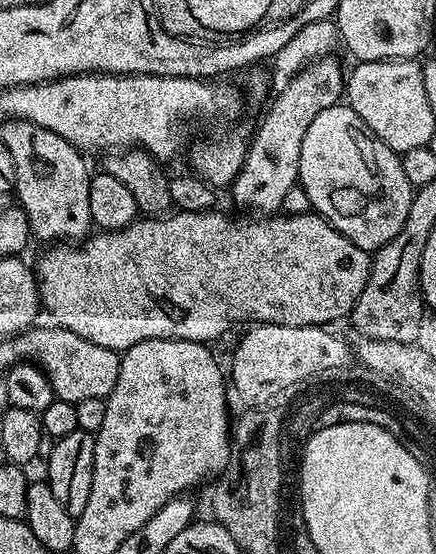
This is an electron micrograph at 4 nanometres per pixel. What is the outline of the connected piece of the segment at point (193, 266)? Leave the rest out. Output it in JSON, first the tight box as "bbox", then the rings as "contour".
{"bbox":[34,209,372,353],"contour":[[[212,209],[202,211],[201,213],[189,213],[188,211],[176,210],[174,213],[164,214],[162,217],[139,217],[134,223],[123,227],[119,231],[99,231],[92,234],[86,241],[80,242],[78,245],[51,245],[46,248],[47,252],[39,259],[39,267],[34,268],[35,279],[39,283],[39,302],[42,310],[52,315],[54,322],[60,327],[69,329],[73,333],[77,333],[77,337],[85,337],[85,341],[93,341],[93,345],[101,345],[105,349],[113,349],[120,353],[130,349],[133,345],[137,345],[141,341],[149,341],[150,339],[184,339],[185,341],[193,341],[194,343],[210,344],[211,339],[219,339],[234,323],[246,324],[248,321],[254,321],[256,324],[272,323],[273,325],[293,325],[294,327],[321,327],[324,325],[335,325],[338,319],[346,320],[350,316],[351,311],[355,307],[355,303],[361,297],[361,289],[365,289],[367,278],[371,272],[372,256],[368,252],[362,251],[357,245],[353,245],[353,241],[349,241],[341,233],[337,233],[337,229],[333,229],[327,220],[314,213],[306,215],[289,215],[286,213],[272,213],[266,217],[243,217],[247,219],[230,219],[227,215],[218,215],[218,210]]]}

